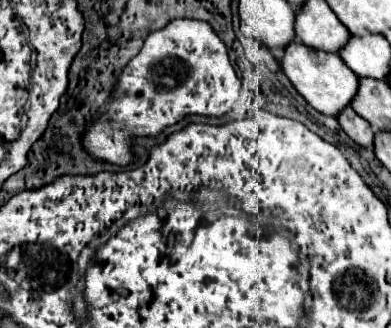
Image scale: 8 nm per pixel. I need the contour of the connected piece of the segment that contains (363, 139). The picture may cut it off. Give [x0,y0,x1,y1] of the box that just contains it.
[338,107,374,149]

